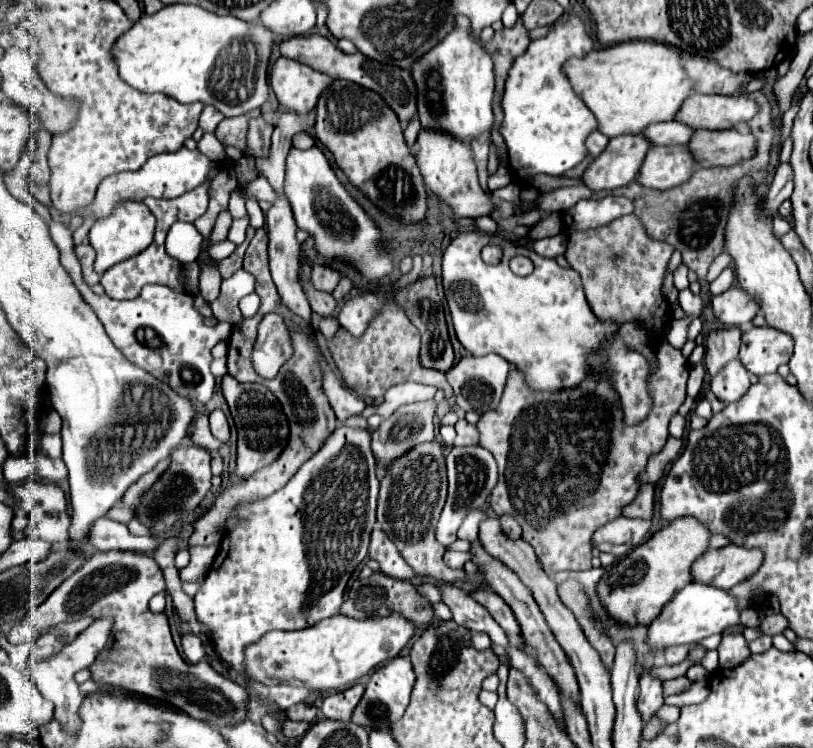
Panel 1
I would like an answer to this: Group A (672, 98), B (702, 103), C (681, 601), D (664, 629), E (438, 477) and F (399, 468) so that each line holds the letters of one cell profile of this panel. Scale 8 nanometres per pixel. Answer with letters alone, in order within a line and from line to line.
A
B
C D
E F

